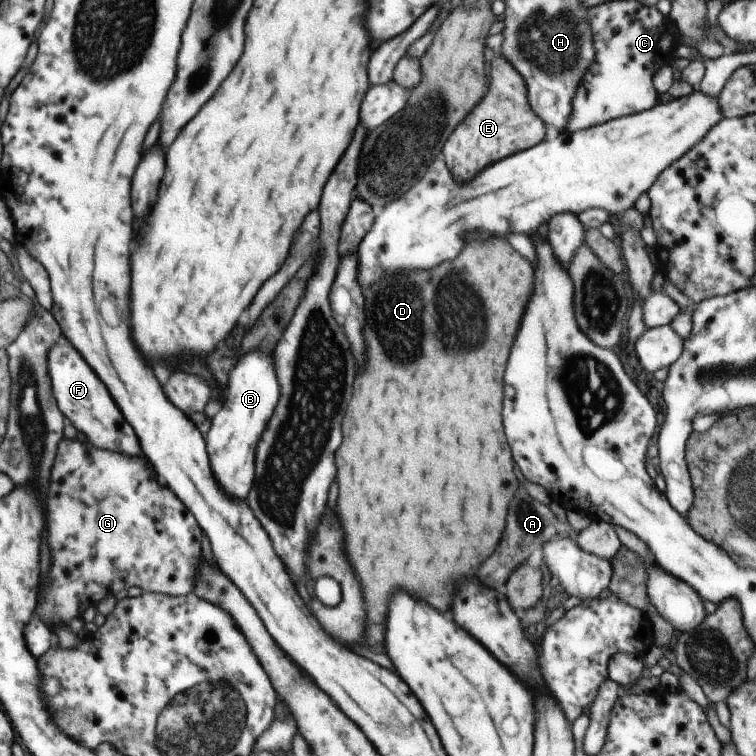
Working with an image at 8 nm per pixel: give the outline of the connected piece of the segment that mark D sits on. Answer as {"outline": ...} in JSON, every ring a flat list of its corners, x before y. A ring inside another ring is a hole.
{"outline":[[488,238,488,240,472,240,464,246,464,250,450,262,442,262,438,264,438,268,432,268,432,270,422,270,422,272,398,272,398,274,384,274,380,278,380,282,371,284,370,288,366,291,366,306,364,310,368,312,368,316,365,315,365,320,368,320,368,372,366,372,366,364,362,366,362,370,358,372,356,376,356,382,354,382,354,398,350,400,350,406,346,410,346,416,344,416,344,422,342,422,342,432,344,432,344,440,342,440,342,446,338,448,336,452,336,466,338,466,338,484,340,484,340,496,338,496,338,516,342,516,342,526,346,528,346,552,350,552,350,562,354,562,354,570,358,574,358,578,362,580,362,590,364,590,364,596,366,596,366,610,368,610,368,644,380,644,384,640,384,628,386,628,386,608,388,608,388,596,392,590,396,588,402,588,406,592,414,592,414,596,426,600,428,604,432,604,434,608,438,608,440,612,448,610,450,606,450,584,454,584,454,580,458,580,460,576,474,576,474,572,480,568,480,564,490,556,490,552,494,552,500,536,502,536,502,530,506,526,506,512,508,512,508,504,510,500,514,498,514,492,519,487,518,478,514,476,514,462,510,460,510,446,506,442,506,436,504,436,504,426,502,426,502,396,504,396,504,370,506,370,506,362,508,360,498,360,500,354,506,354,510,352,510,346,514,342,514,336,518,332,518,326,520,326,520,320,522,320,522,314,524,314,524,306,530,298,530,292,532,292,532,280,534,280,534,274,532,274,532,266,530,262,520,254,516,252,510,242,506,238],[488,312,494,312,490,316,498,316,500,324,502,324,502,336,500,336,500,348,498,348,498,356,496,356,496,348,492,348,490,352,486,352,484,348,484,356,480,356,480,320,482,320,482,314,484,314,484,320,490,318]]}

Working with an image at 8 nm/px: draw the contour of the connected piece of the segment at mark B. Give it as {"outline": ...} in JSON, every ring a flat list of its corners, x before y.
{"outline":[[262,352,246,354,240,360,240,364,236,364,236,368,230,372,224,410,220,410,214,416,212,428,206,436,206,446,216,480,220,488,232,498,246,500,254,484,254,450,260,440,260,434,266,428,266,422,274,414,278,398,280,398,280,388,270,356]]}

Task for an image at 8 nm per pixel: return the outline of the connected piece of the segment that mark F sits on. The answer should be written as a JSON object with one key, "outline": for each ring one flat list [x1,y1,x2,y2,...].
{"outline":[[62,338,60,344,50,350,49,370,54,398,58,400,58,408,62,408,64,416,74,424,78,432,86,434,86,438,96,448,112,450,112,452,128,454,128,456,138,456,144,460,144,452,138,444,138,436,134,434,134,428,124,420,122,412,118,410,112,396,108,394,106,386,92,372,92,368,84,362,84,358,68,344,66,338]]}

